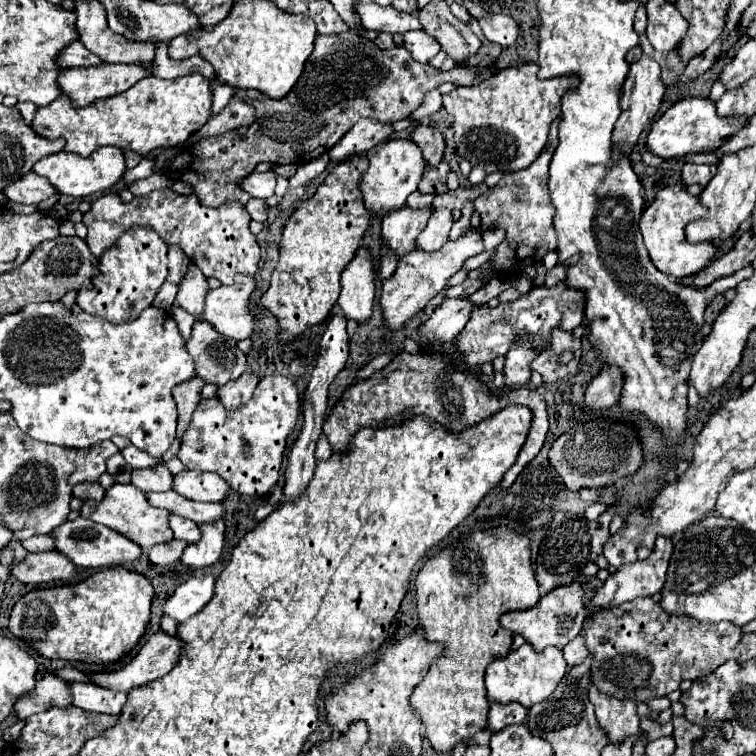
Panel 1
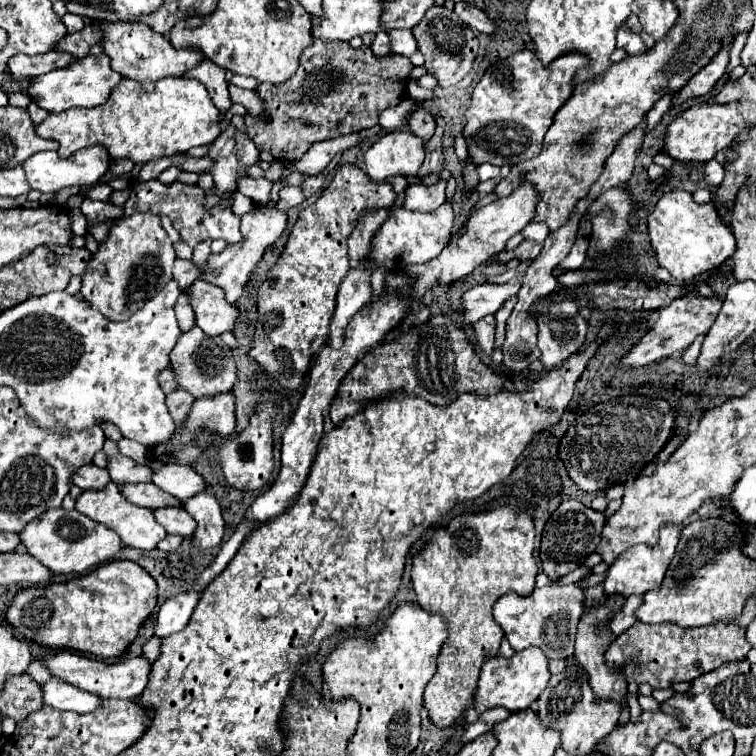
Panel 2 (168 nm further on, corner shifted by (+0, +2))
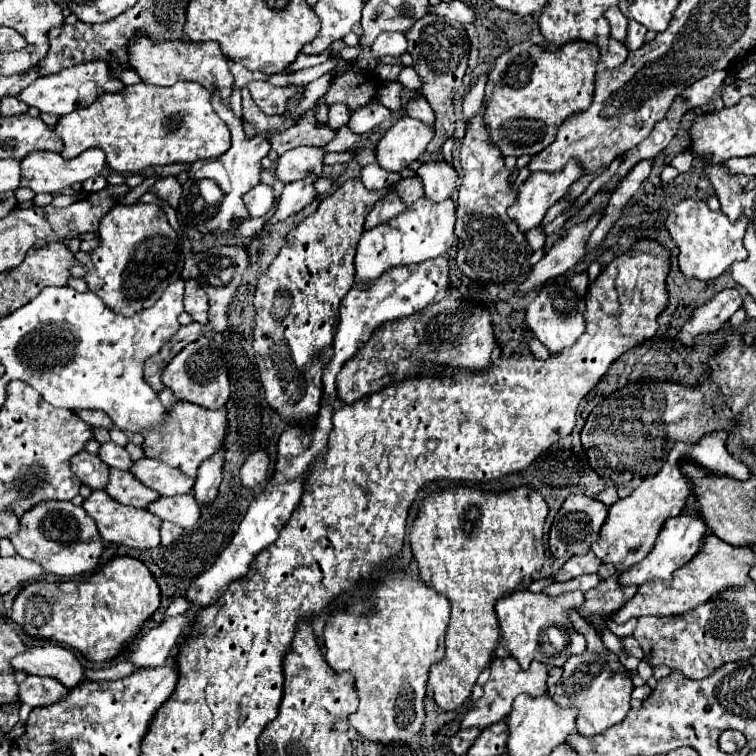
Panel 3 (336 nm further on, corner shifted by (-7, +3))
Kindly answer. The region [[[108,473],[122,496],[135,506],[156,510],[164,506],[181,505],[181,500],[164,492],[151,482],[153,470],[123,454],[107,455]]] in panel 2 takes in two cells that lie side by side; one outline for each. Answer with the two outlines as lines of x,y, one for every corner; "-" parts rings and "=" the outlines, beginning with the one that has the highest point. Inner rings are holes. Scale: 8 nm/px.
123,454
107,455
108,473
111,481
117,485
138,485
151,482
153,470
149,466
139,464
=
152,482
138,485
118,485
122,496
135,506
156,510
164,506
181,505
181,500
164,492

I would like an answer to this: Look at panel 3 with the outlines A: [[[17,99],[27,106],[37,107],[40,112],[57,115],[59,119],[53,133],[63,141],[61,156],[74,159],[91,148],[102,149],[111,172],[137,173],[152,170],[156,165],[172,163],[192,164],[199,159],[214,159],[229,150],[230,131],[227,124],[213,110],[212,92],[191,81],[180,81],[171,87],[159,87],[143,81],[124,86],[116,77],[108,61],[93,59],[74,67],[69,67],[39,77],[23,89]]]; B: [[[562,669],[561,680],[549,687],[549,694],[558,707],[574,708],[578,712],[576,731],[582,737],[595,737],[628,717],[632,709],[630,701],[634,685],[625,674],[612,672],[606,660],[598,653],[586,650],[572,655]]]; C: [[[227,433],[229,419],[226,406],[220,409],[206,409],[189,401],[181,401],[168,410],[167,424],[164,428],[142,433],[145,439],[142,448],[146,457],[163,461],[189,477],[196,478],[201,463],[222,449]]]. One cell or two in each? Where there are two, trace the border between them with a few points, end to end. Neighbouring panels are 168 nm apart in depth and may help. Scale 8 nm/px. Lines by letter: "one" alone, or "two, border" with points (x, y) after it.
A: two, border (124, 88), (101, 95), (91, 104), (75, 108), (59, 117)
B: one
C: one

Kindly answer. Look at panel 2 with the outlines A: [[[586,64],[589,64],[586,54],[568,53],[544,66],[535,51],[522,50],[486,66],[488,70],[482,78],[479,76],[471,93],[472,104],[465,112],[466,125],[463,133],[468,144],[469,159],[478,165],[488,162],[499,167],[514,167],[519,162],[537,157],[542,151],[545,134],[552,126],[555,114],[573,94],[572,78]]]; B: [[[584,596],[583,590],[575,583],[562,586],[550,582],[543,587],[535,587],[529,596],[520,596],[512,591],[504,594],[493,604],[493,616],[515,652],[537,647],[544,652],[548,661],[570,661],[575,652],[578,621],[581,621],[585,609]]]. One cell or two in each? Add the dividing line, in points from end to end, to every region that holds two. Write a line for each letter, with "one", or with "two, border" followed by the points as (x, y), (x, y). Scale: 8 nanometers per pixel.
A: one
B: one

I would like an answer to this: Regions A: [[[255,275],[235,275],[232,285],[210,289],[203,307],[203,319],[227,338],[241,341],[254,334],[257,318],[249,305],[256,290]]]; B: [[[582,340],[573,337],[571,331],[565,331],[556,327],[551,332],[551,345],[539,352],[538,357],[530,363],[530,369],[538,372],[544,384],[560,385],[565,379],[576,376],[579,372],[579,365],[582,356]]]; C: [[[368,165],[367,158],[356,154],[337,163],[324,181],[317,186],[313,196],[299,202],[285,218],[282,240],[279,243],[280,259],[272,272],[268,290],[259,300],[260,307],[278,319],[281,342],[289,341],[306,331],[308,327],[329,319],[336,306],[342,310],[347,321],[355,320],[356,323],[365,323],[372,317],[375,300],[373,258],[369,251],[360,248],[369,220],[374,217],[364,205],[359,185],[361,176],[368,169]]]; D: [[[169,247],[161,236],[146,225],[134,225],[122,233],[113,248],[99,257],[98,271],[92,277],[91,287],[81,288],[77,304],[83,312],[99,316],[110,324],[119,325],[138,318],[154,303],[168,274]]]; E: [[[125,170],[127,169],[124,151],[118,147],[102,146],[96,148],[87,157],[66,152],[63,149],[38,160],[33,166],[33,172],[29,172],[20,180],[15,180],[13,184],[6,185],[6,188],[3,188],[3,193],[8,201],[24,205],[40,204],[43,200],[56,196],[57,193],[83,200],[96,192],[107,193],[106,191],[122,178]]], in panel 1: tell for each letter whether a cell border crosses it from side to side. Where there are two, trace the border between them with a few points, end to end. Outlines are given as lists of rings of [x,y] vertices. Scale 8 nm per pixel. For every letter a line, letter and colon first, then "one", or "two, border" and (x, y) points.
A: one
B: one
C: two, border (360, 248), (340, 274), (340, 290), (336, 301), (337, 305)
D: one
E: two, border (33, 171), (43, 175), (57, 192)

